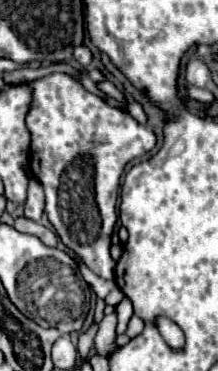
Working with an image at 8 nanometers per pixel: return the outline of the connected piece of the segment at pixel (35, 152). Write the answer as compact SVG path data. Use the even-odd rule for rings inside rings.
M54 72L28 82L28 88L32 92L30 110L26 114L26 128L30 132L30 170L44 186L48 220L56 228L60 240L74 250L94 274L112 280L116 262L110 256L110 236L118 220L116 200L120 176L130 160L148 154L156 146L156 136L148 126L136 122L126 110L114 108L100 96L88 92L72 74Z

